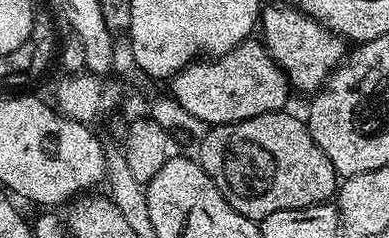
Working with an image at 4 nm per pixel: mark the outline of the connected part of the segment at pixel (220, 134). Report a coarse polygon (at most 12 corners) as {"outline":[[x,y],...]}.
{"outline":[[286,110],[213,125],[198,163],[249,220],[340,177]]}

